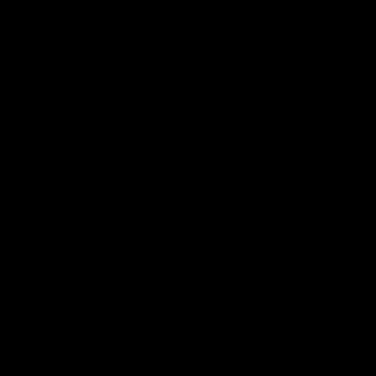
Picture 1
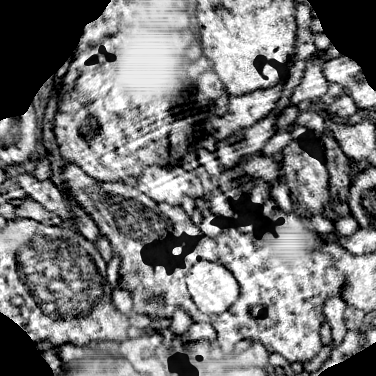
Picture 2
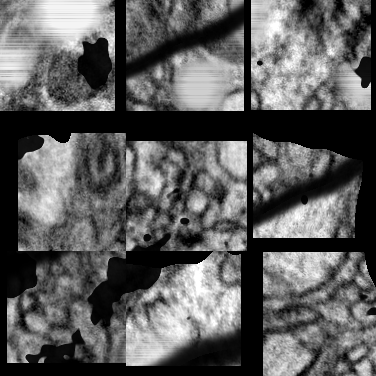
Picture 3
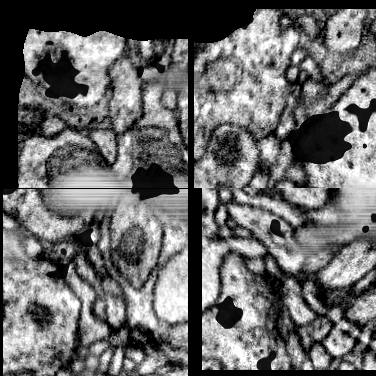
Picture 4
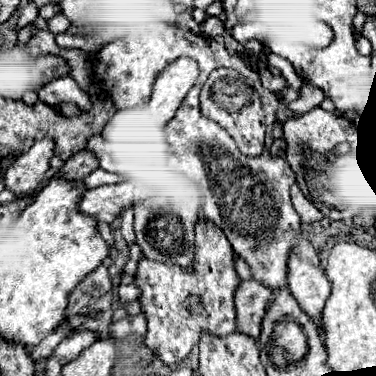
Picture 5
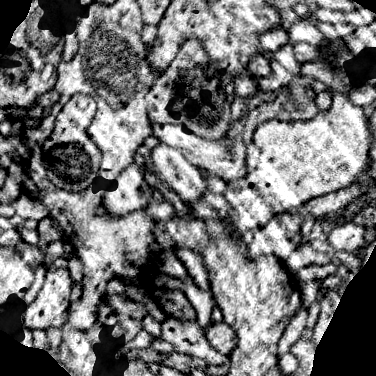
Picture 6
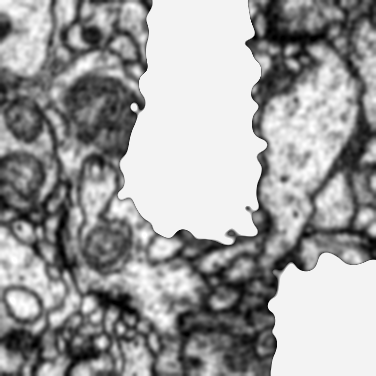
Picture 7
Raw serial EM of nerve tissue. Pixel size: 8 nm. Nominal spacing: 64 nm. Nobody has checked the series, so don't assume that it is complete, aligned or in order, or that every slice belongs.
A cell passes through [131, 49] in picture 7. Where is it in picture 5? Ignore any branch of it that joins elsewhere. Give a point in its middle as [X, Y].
[250, 297]

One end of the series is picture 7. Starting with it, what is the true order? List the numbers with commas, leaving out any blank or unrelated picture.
7, 6, 5, 4, 3, 2

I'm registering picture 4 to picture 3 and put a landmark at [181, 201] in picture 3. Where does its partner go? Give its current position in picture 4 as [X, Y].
[119, 350]

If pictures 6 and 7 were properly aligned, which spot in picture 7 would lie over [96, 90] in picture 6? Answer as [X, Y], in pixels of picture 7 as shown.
[109, 151]

